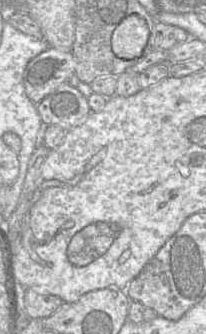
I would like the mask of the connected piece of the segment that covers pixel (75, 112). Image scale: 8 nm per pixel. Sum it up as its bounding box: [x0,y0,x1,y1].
[36,83,91,131]

